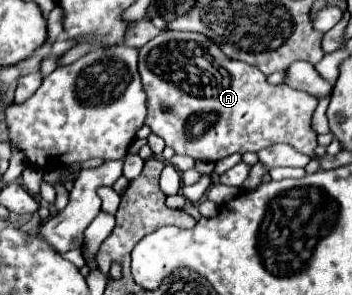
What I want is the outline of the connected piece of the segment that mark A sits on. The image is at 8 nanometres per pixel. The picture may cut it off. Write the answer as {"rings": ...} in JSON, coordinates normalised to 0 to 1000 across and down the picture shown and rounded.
{"rings":[[[472,102],[449,115],[438,136],[398,163],[392,244],[415,305],[420,386],[409,420],[426,427],[432,454],[455,461],[472,495],[494,502],[500,522],[528,522],[551,542],[619,549],[665,515],[733,515],[784,481],[807,481],[875,529],[892,529],[892,502],[903,481],[898,447],[881,434],[881,400],[903,339],[813,285],[767,285],[733,231],[642,197],[602,136],[580,129],[563,108]]]}

